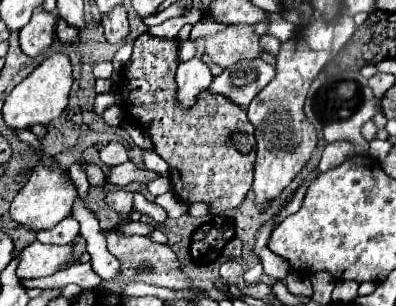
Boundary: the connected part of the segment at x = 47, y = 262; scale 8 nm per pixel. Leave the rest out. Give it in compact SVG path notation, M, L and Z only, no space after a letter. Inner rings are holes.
M34 240L20 252L20 264L16 272L20 278L42 278L56 274L72 264L74 264L72 244L50 246Z

